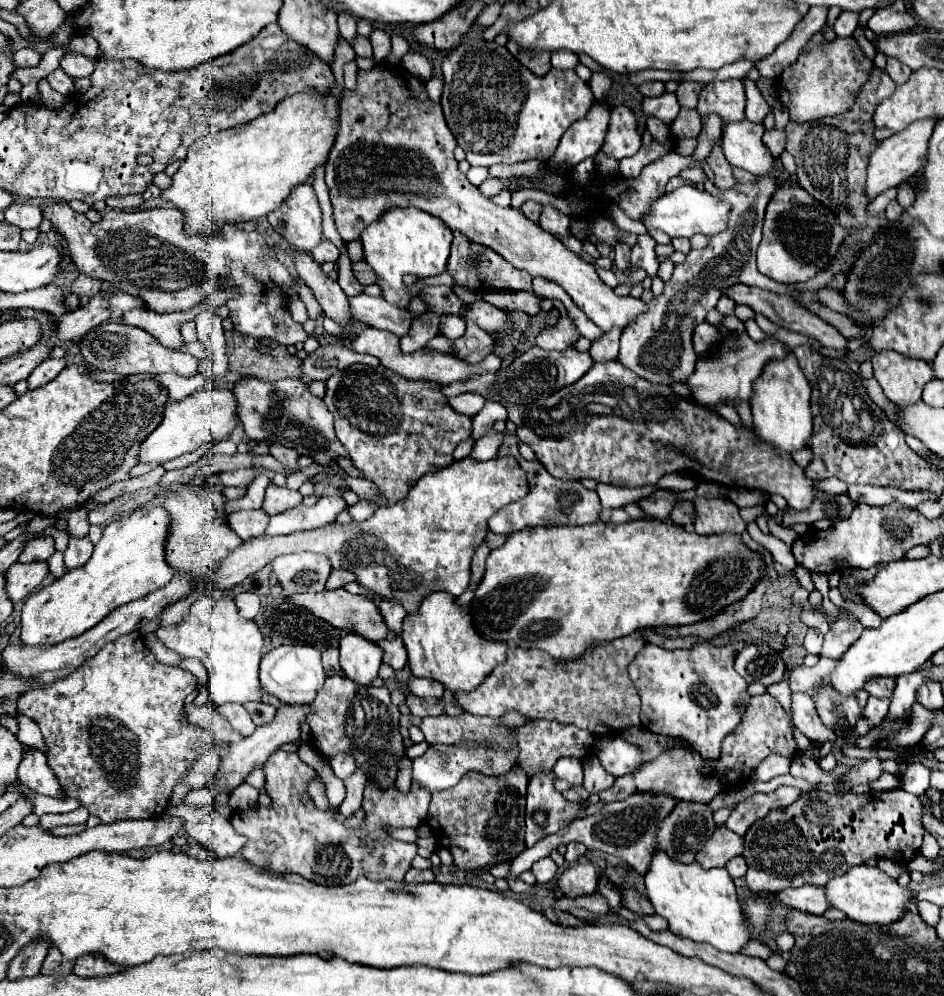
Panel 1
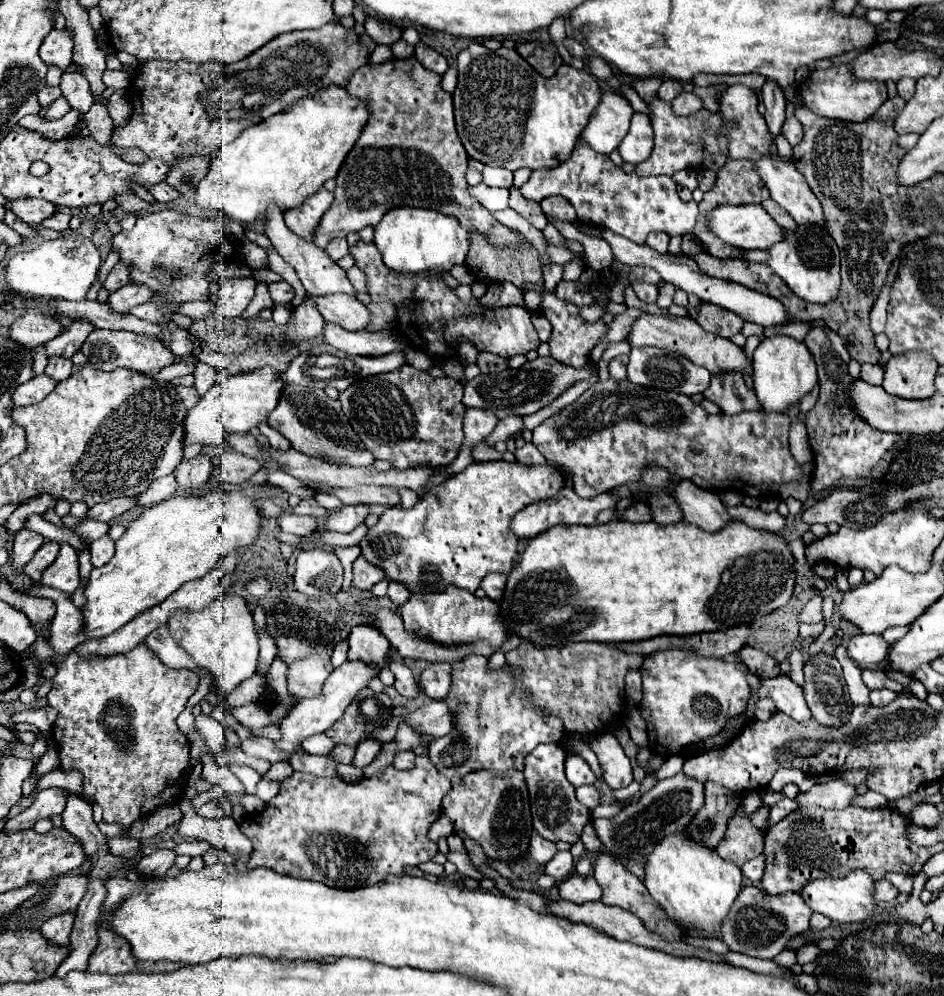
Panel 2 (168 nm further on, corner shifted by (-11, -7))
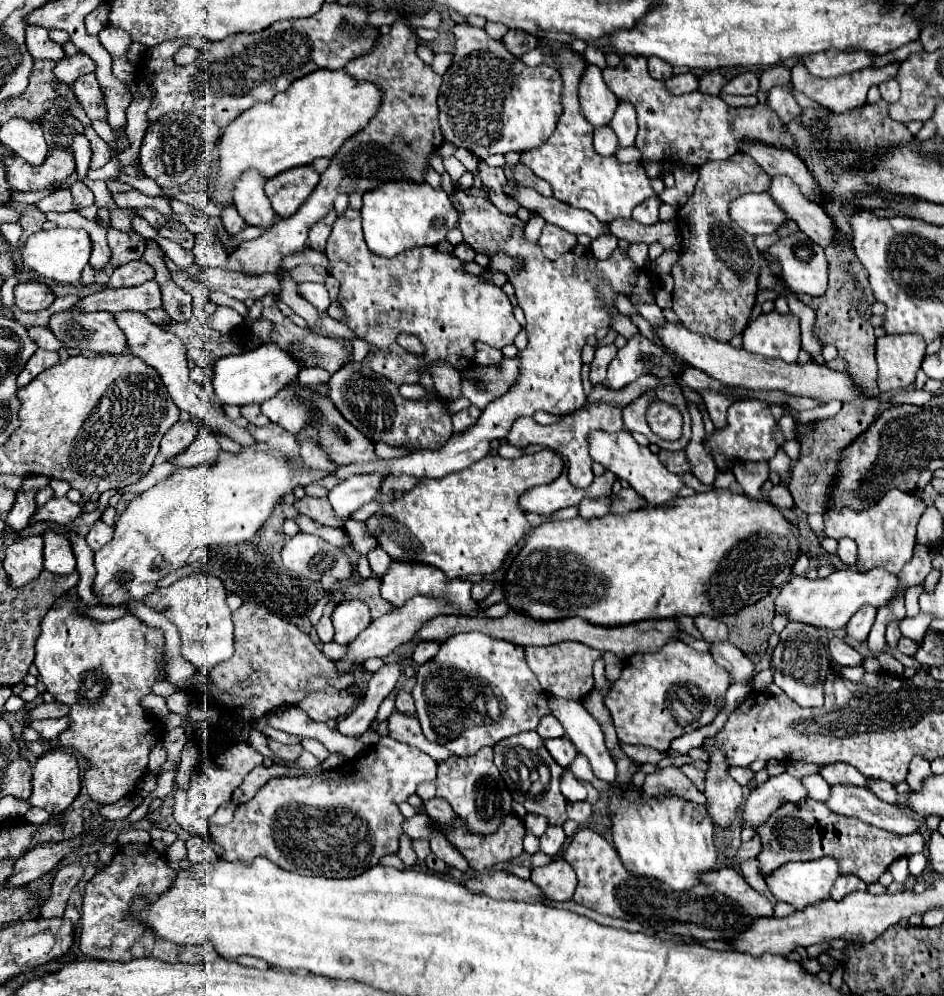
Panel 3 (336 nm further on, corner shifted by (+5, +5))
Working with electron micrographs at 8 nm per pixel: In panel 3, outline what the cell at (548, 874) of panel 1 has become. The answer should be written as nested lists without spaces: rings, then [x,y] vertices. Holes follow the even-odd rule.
[[[548,827],[546,833],[540,837],[540,853],[548,855],[548,857],[556,857],[562,849],[562,843],[566,841],[566,835],[562,831],[562,827]]]

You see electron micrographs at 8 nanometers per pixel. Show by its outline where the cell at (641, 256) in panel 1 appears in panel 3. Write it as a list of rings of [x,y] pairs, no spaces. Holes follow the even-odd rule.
[[[646,199],[644,203],[640,203],[636,209],[634,209],[634,221],[642,223],[642,225],[654,225],[658,223],[658,207],[660,207],[660,201],[658,199]]]

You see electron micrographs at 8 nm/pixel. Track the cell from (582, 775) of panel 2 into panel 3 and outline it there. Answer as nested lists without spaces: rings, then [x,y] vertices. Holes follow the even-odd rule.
[[[566,737],[548,739],[548,741],[546,741],[546,749],[548,749],[550,755],[554,757],[554,761],[556,761],[560,767],[564,767],[564,769],[568,769],[568,765],[570,765],[570,763],[576,759],[576,755],[578,755],[576,747],[572,747],[570,739],[566,739]]]

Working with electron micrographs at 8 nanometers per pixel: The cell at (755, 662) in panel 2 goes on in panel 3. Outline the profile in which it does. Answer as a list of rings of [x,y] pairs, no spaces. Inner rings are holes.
[[[702,615],[702,617],[694,619],[694,625],[698,627],[704,641],[708,641],[708,643],[724,643],[724,641],[728,641],[728,627],[718,619]]]

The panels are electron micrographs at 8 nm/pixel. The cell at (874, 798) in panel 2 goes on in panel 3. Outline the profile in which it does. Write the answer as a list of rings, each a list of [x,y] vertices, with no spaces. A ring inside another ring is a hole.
[[[810,775],[810,777],[804,777],[802,781],[804,781],[806,789],[808,789],[810,799],[820,799],[820,801],[828,799],[832,785],[828,781],[824,781],[822,775]]]

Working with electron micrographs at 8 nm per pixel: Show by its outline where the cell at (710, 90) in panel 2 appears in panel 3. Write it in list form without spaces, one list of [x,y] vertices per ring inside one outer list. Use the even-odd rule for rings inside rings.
[[[714,71],[714,73],[704,73],[704,75],[700,75],[700,85],[698,85],[698,89],[700,89],[702,93],[708,93],[708,95],[720,95],[720,89],[722,89],[724,83],[726,83],[726,79],[724,79],[718,71]]]

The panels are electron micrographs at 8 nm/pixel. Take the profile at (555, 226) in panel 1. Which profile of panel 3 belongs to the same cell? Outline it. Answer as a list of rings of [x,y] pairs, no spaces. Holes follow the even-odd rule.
[[[518,163],[518,165],[512,169],[512,173],[514,173],[514,179],[518,181],[518,185],[530,187],[530,189],[538,191],[538,193],[544,195],[544,197],[550,197],[550,195],[552,195],[552,189],[548,187],[548,183],[546,183],[544,179],[540,179],[540,177],[532,175],[532,171],[528,171],[528,167],[524,167],[522,163]]]

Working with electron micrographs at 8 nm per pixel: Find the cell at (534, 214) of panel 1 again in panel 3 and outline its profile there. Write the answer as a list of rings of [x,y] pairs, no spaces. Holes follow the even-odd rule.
[[[480,161],[480,179],[486,187],[494,189],[496,193],[500,193],[506,185],[506,177],[504,177],[504,171],[502,167],[488,167],[486,163]]]

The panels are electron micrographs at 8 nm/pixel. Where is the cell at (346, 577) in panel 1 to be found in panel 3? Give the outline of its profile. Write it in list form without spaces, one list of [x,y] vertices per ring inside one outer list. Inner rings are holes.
[[[348,519],[344,523],[344,529],[346,529],[348,537],[350,537],[350,555],[354,559],[368,555],[376,547],[376,541],[370,537],[370,533],[366,529],[366,523],[358,523],[358,521]]]

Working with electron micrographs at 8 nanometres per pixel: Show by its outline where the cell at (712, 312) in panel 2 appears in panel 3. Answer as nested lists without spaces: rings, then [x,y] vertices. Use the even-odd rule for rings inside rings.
[[[742,153],[732,155],[732,159],[706,163],[698,167],[698,173],[700,179],[694,193],[678,209],[680,217],[676,217],[684,249],[672,267],[676,281],[672,309],[686,329],[710,335],[718,341],[730,341],[746,329],[758,293],[758,271],[764,261],[754,247],[754,237],[746,231],[738,231],[738,227],[730,223],[728,203],[744,193],[764,193],[770,185],[770,177],[752,157]]]

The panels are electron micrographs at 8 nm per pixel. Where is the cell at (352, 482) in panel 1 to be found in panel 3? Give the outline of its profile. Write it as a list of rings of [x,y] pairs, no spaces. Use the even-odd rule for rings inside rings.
[[[470,405],[468,409],[462,409],[462,411],[458,411],[458,413],[454,413],[454,415],[452,415],[454,431],[458,433],[458,431],[464,431],[464,429],[468,429],[470,425],[474,425],[474,423],[478,421],[480,413],[482,413],[482,411],[480,411],[478,407],[474,407],[474,405]]]

